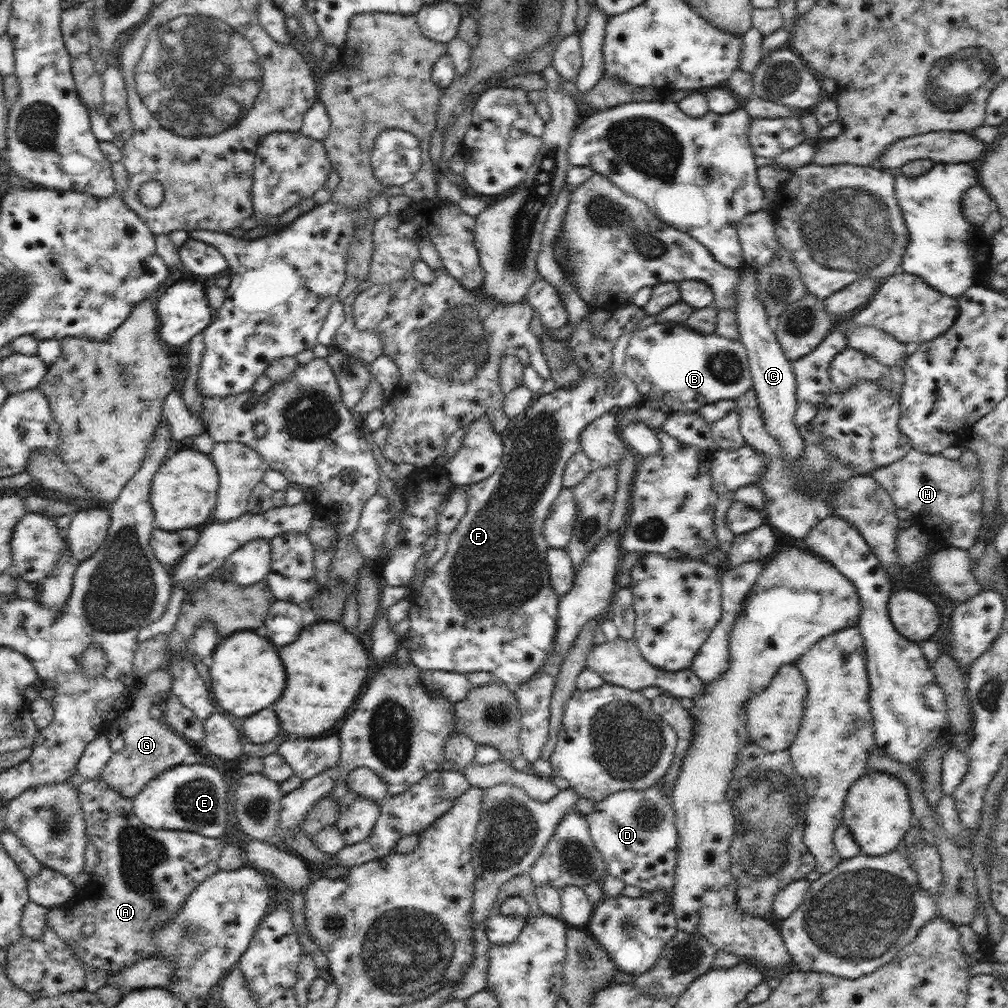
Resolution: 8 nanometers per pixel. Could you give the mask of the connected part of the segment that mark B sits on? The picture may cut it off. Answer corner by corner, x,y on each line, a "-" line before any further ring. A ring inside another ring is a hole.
656,322
644,329
635,328
630,332
631,339
625,350
624,372
640,392
636,406
664,408
667,414
676,411
696,413
700,407
716,401
736,401
752,389
753,380
747,350
738,338
726,338
715,332
702,335
685,324
670,322

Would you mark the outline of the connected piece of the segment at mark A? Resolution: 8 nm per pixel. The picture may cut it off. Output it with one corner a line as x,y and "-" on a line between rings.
88,779
77,789
86,835
98,850
98,866
86,886
90,899
83,902
72,899
68,906
50,909
47,926
71,946
86,971
85,989
96,994
104,986
116,987
116,973
122,973
127,966
157,954
153,930
160,930
172,921
182,911
194,889
219,872
218,862
227,842
225,837
209,838
194,831
150,828
134,814
133,799
122,796
100,779

